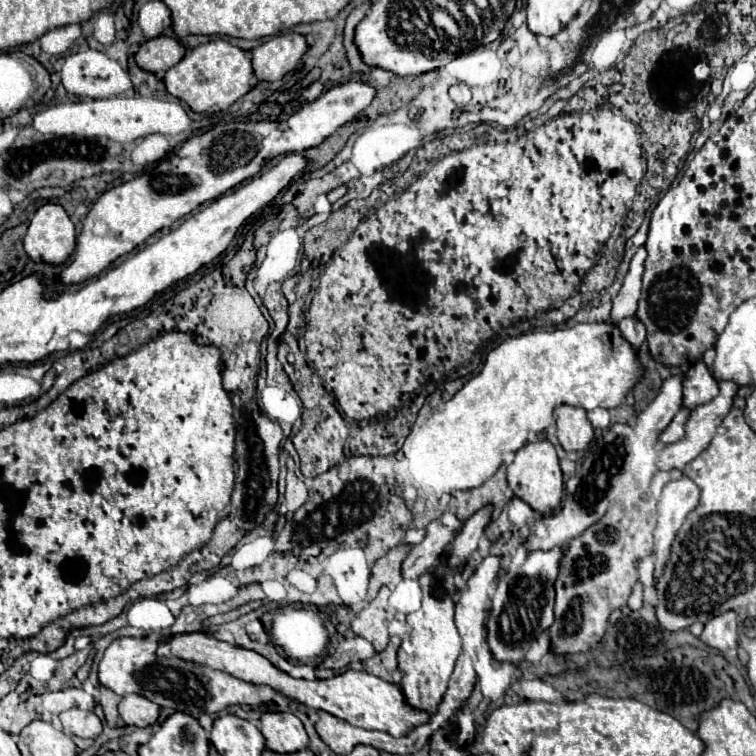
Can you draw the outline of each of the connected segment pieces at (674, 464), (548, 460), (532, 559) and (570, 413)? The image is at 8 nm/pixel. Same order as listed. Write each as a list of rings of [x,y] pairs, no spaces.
[[[720,380],[720,392],[718,392],[718,396],[716,396],[714,400],[710,400],[710,402],[706,402],[706,404],[702,404],[702,406],[696,406],[696,408],[692,410],[692,418],[686,422],[686,438],[682,438],[682,440],[676,442],[676,444],[668,444],[668,446],[658,454],[658,466],[660,466],[660,470],[670,470],[670,468],[682,470],[690,460],[694,460],[702,450],[708,448],[708,444],[710,444],[716,428],[720,426],[720,422],[724,420],[724,416],[730,412],[738,388],[740,388],[740,386],[738,386],[734,380]]]
[[[548,440],[530,442],[524,448],[520,448],[516,452],[514,462],[506,470],[506,478],[508,478],[508,486],[512,488],[514,496],[524,500],[532,510],[536,510],[540,514],[552,514],[562,502],[564,478],[562,478],[556,450]]]
[[[556,548],[550,552],[532,552],[528,554],[526,562],[520,568],[508,570],[496,586],[496,594],[490,606],[490,616],[486,620],[488,630],[488,646],[492,654],[500,662],[514,662],[518,664],[524,654],[526,646],[522,646],[526,640],[532,640],[538,636],[540,630],[548,628],[554,622],[554,582],[558,574],[560,554],[564,548]]]
[[[558,406],[554,410],[556,426],[558,426],[558,440],[564,450],[576,452],[584,450],[592,438],[594,430],[586,418],[584,408],[574,408],[574,406]]]

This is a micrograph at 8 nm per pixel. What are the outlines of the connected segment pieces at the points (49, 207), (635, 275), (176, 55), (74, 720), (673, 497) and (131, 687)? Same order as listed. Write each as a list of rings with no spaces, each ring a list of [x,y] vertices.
[[[44,204],[30,220],[24,236],[24,250],[34,262],[64,264],[74,252],[76,230],[66,210],[58,204]]]
[[[640,246],[636,250],[636,254],[632,256],[630,262],[630,270],[624,278],[624,284],[618,292],[618,296],[614,298],[614,308],[610,314],[612,322],[620,322],[622,318],[628,318],[632,314],[636,314],[636,306],[640,300],[640,288],[642,288],[642,274],[644,274],[644,260],[646,260],[648,252],[646,246]]]
[[[158,36],[152,40],[146,40],[138,54],[136,54],[136,64],[142,70],[154,72],[154,74],[164,74],[172,66],[176,66],[186,54],[186,46],[180,44],[176,38],[170,36]]]
[[[78,708],[62,712],[60,722],[66,734],[74,734],[80,738],[96,738],[102,732],[100,718],[94,712],[84,712]]]
[[[682,476],[676,482],[668,482],[662,490],[658,502],[658,528],[656,528],[656,566],[654,566],[654,580],[664,574],[666,562],[670,558],[670,546],[684,524],[686,516],[698,506],[700,490],[688,478]]]
[[[150,634],[144,638],[116,638],[106,648],[104,658],[100,660],[100,684],[120,696],[142,694],[158,706],[172,708],[176,712],[186,712],[190,716],[200,716],[204,712],[216,714],[232,704],[258,706],[270,702],[274,696],[282,696],[270,686],[250,684],[210,666],[200,666],[180,658],[158,656],[156,650],[164,640],[168,640],[168,634]]]

